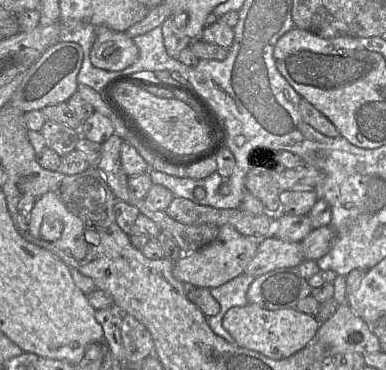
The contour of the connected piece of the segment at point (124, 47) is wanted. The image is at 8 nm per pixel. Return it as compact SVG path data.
M98 27L90 51L92 64L107 71L120 71L134 64L139 49L125 32Z

